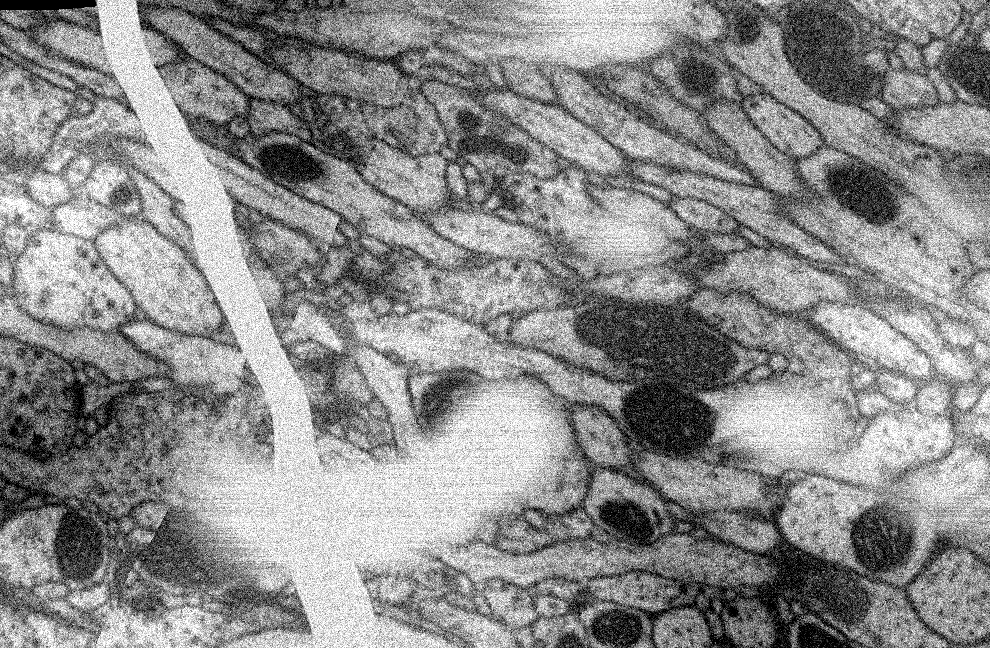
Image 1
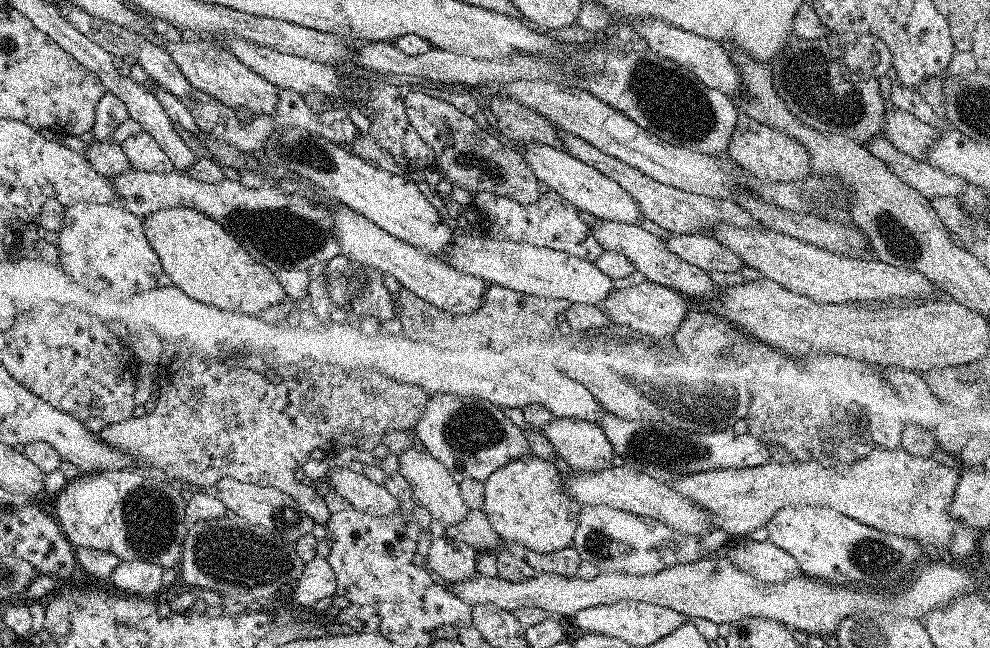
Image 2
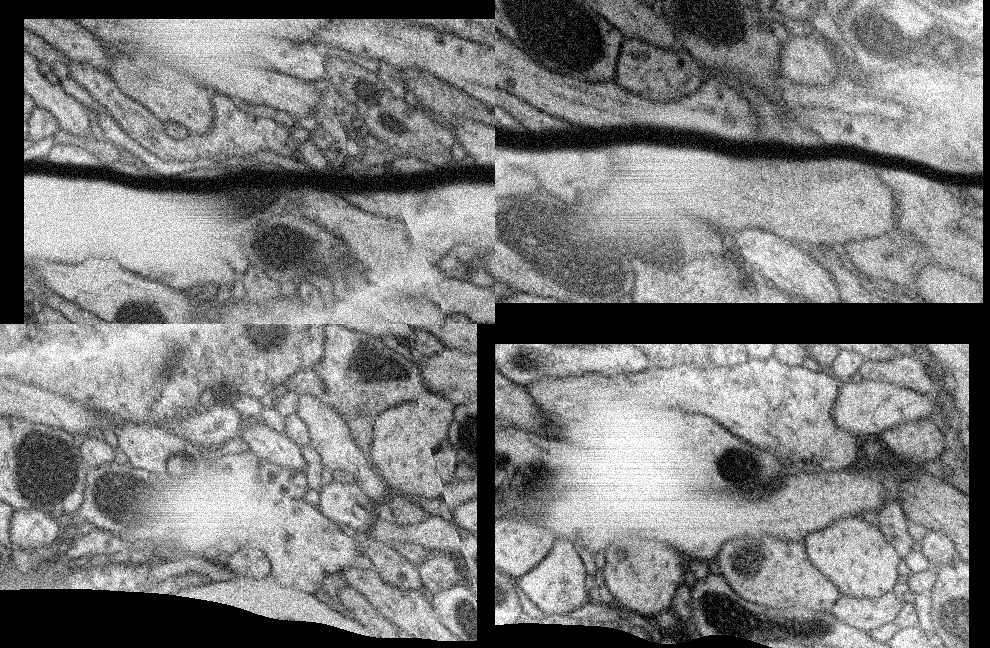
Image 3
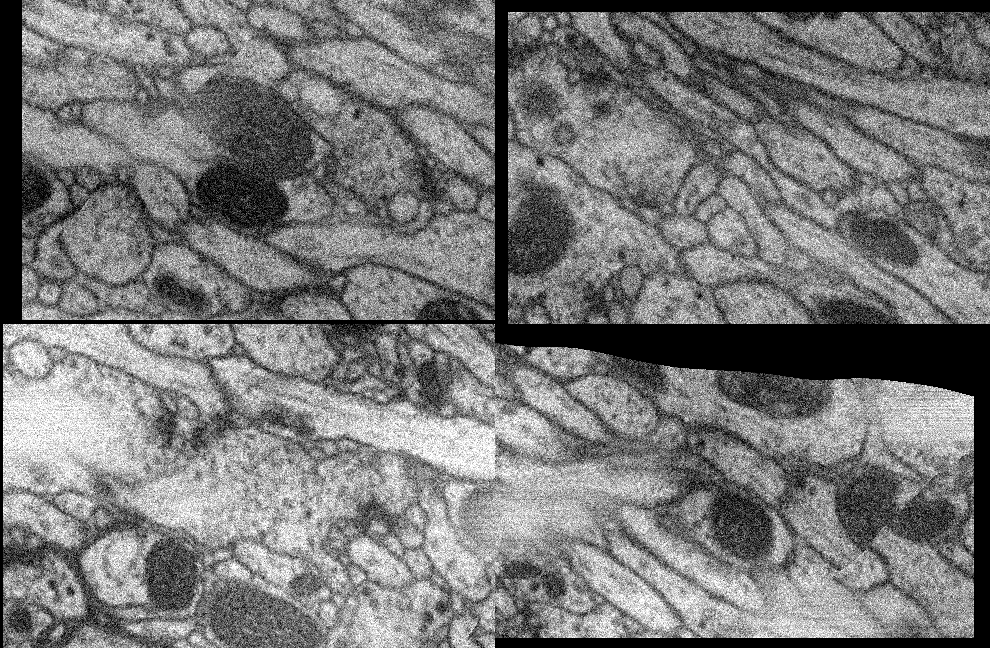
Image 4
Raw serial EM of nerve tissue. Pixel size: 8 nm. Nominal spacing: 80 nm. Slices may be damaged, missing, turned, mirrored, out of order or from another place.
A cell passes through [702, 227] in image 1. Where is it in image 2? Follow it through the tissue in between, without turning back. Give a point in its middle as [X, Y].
[699, 250]

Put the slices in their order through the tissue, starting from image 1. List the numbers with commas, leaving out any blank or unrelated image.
1, 4, 2, 3

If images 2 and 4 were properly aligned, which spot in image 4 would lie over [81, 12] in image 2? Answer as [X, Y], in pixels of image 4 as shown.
[678, 85]

